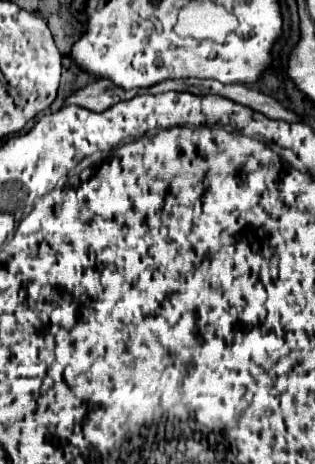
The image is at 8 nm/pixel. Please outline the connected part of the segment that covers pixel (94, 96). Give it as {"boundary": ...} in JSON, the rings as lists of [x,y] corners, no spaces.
{"boundary":[[[104,79],[90,83],[84,89],[76,91],[72,97],[68,97],[66,105],[80,105],[80,107],[100,113],[108,109],[110,105],[114,105],[114,85],[112,81],[104,81]]]}

